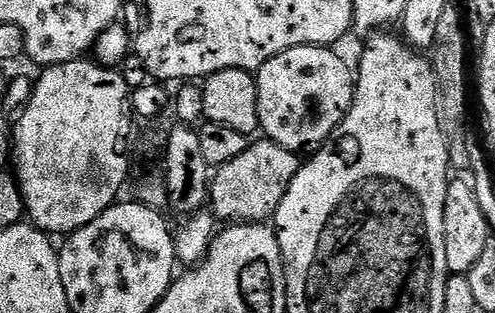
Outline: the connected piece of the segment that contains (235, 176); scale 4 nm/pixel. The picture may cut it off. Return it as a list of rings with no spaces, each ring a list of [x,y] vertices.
[[[268,140],[256,141],[250,141],[249,147],[235,156],[235,160],[212,171],[207,202],[214,219],[221,221],[222,218],[222,223],[268,223],[277,213],[291,180],[303,165],[302,159],[287,148]]]

